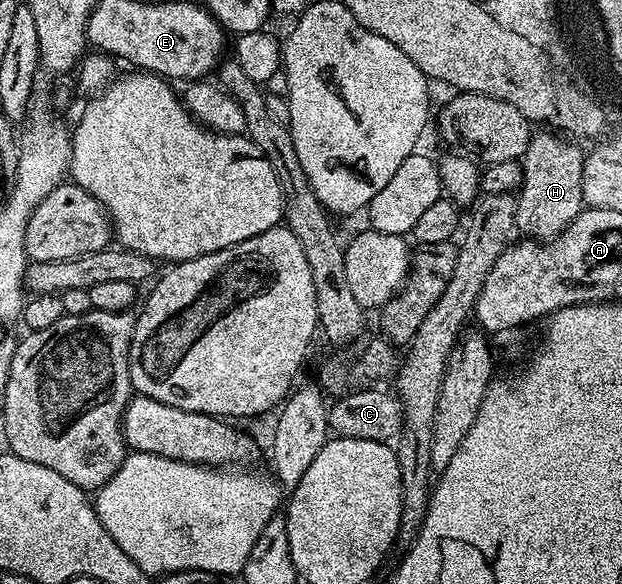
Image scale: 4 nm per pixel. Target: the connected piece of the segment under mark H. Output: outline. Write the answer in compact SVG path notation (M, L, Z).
M533 133L522 159L524 181L516 198L516 230L528 240L558 237L586 206L582 192L585 151L559 133L548 133L552 134Z

